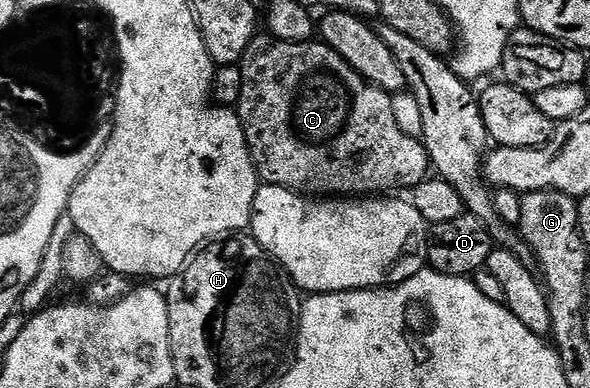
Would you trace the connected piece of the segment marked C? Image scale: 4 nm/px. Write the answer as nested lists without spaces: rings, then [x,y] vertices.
[[[258,35],[247,47],[247,51],[240,59],[241,74],[243,75],[243,95],[239,95],[239,103],[235,106],[237,117],[245,132],[245,142],[249,144],[249,154],[257,168],[257,176],[266,185],[283,187],[296,193],[306,195],[389,195],[393,189],[412,190],[414,185],[426,180],[431,173],[429,155],[424,145],[418,138],[403,135],[399,131],[399,123],[395,123],[395,111],[391,111],[392,96],[375,87],[343,55],[339,55],[331,46],[320,40],[304,41],[303,43],[287,43],[268,35]]]

